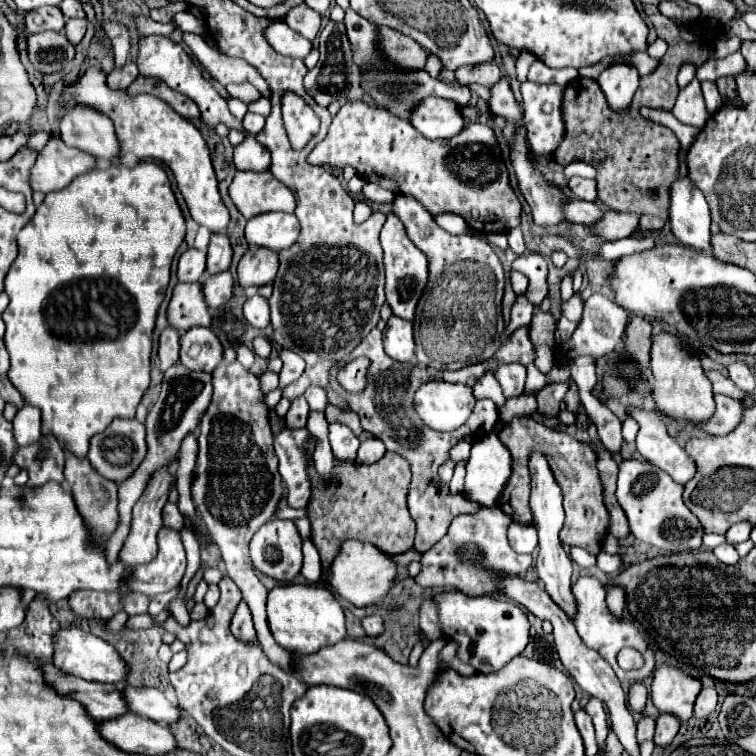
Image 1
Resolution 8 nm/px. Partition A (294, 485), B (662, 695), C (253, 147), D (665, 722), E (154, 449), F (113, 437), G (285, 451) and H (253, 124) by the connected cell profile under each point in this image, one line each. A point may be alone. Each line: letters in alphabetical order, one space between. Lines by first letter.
A G
B
C
D
E
F
H

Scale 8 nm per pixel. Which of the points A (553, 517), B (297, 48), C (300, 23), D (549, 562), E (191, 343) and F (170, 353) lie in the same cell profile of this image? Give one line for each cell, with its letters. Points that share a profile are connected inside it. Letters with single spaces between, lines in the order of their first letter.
A D
B
C
E
F

